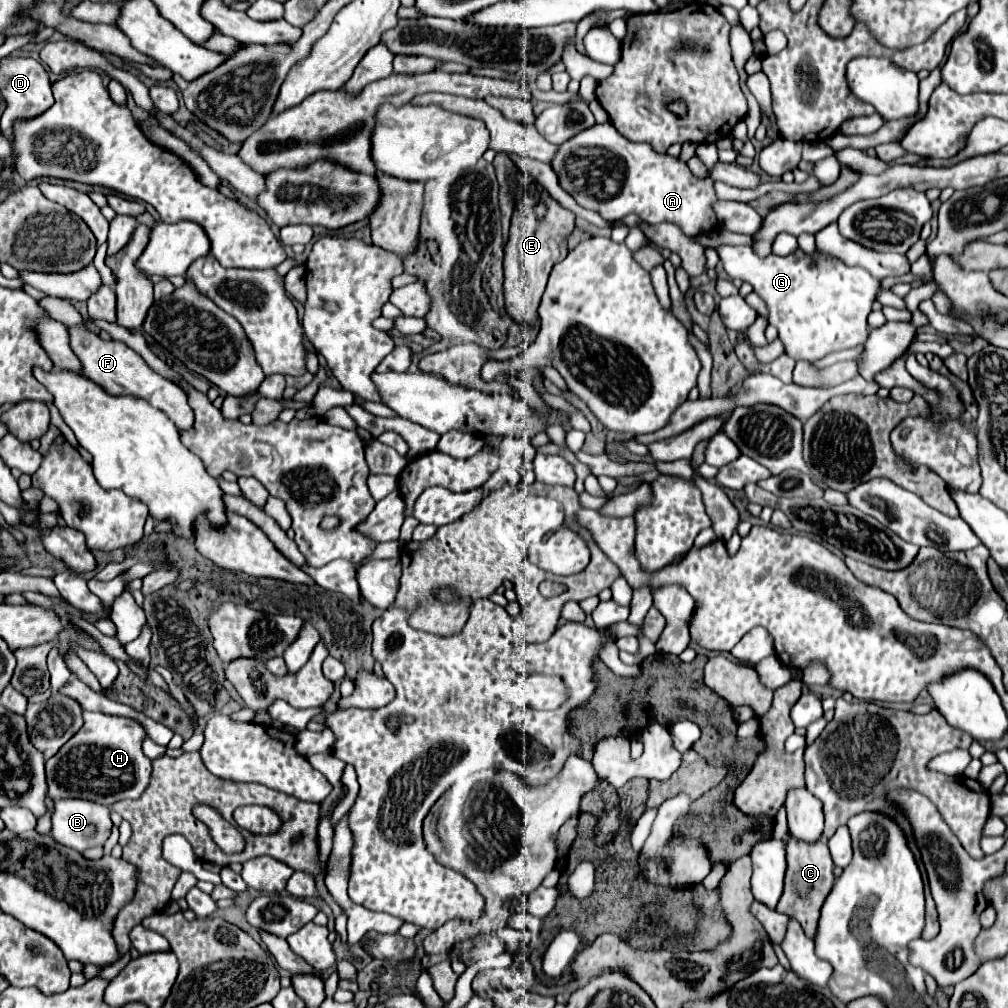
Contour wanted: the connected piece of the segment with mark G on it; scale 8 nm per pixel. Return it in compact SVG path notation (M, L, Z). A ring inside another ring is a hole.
M750 246L716 248L724 270L734 280L740 278L754 286L770 310L770 322L778 328L778 336L786 346L786 354L794 360L820 360L830 352L854 348L862 344L866 334L866 318L872 312L882 284L868 270L848 266L826 254L804 254L796 250L788 256L770 254L760 258Z

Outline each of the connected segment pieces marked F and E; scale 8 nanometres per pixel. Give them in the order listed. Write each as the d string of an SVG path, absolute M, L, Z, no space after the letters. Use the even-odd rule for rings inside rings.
M72 326L70 328L70 346L74 354L78 354L86 378L94 380L112 396L136 396L144 398L148 404L166 410L178 430L190 430L194 426L194 410L188 404L188 394L176 386L174 382L166 380L158 372L154 372L140 354L116 340L102 340L100 336L92 334L86 326Z
M544 190L544 202L548 202L548 218L544 222L536 222L536 216L532 214L532 202L534 198L530 194L524 194L522 202L518 204L512 226L510 226L510 240L504 248L504 304L506 314L522 326L522 334L526 342L534 340L534 326L538 322L538 308L542 302L542 294L550 276L550 270L554 264L558 264L568 254L568 238L576 228L576 216L562 208L558 202L550 198L550 194Z

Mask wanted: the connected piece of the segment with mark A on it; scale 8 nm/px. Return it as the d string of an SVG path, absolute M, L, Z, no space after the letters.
M610 122L596 124L570 142L564 142L556 154L556 162L552 162L552 168L556 170L560 178L560 186L584 208L596 210L606 220L620 220L628 214L638 214L642 220L650 224L660 222L676 222L688 236L698 236L712 232L720 226L718 216L714 212L714 204L718 202L718 196L714 192L714 180L712 178L698 178L690 172L686 162L682 162L676 156L658 154L650 144L638 144L626 140L622 134L616 132L616 128Z

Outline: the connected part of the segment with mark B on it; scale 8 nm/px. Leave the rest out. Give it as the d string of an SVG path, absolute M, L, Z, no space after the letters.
M64 798L54 802L52 836L62 846L78 852L104 846L112 830L108 806L82 798Z

